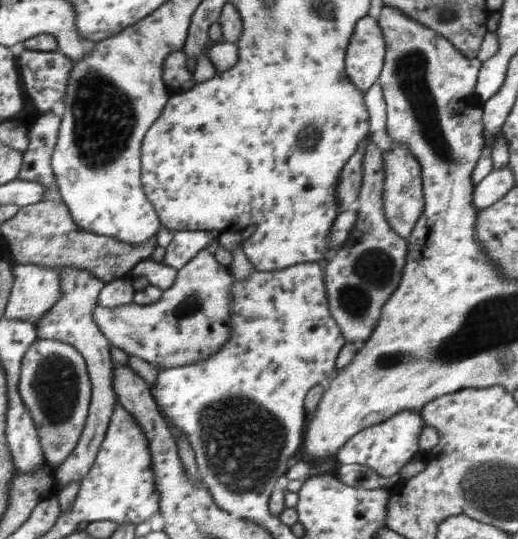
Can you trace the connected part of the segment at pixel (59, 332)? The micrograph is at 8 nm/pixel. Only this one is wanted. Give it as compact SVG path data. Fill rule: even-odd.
M63 267L57 273L60 276L60 297L56 305L46 312L42 322L37 324L36 333L41 338L57 339L74 346L83 355L92 382L92 399L83 432L75 450L55 471L55 482L58 484L58 488L63 490L68 484L82 480L89 472L99 452L100 444L106 436L106 430L118 400L112 383L114 364L111 361L111 353L109 353L112 344L95 326L92 319L92 311L95 310L98 294L106 282L92 275L89 271L80 271L71 267Z

